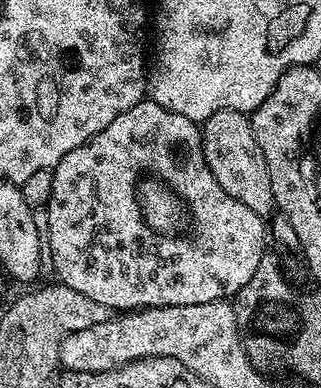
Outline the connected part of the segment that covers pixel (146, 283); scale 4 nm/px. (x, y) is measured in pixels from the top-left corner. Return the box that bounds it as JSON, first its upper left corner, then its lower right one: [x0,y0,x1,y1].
[44,99,267,311]

